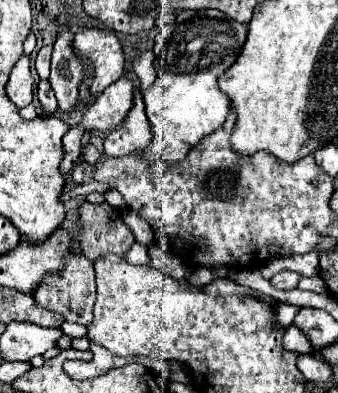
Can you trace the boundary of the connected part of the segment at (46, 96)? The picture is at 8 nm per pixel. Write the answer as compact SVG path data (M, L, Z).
M40 80L40 84L38 84L38 100L44 106L44 112L52 114L56 110L58 104L56 104L56 98L54 98L54 92L52 92L48 80Z

